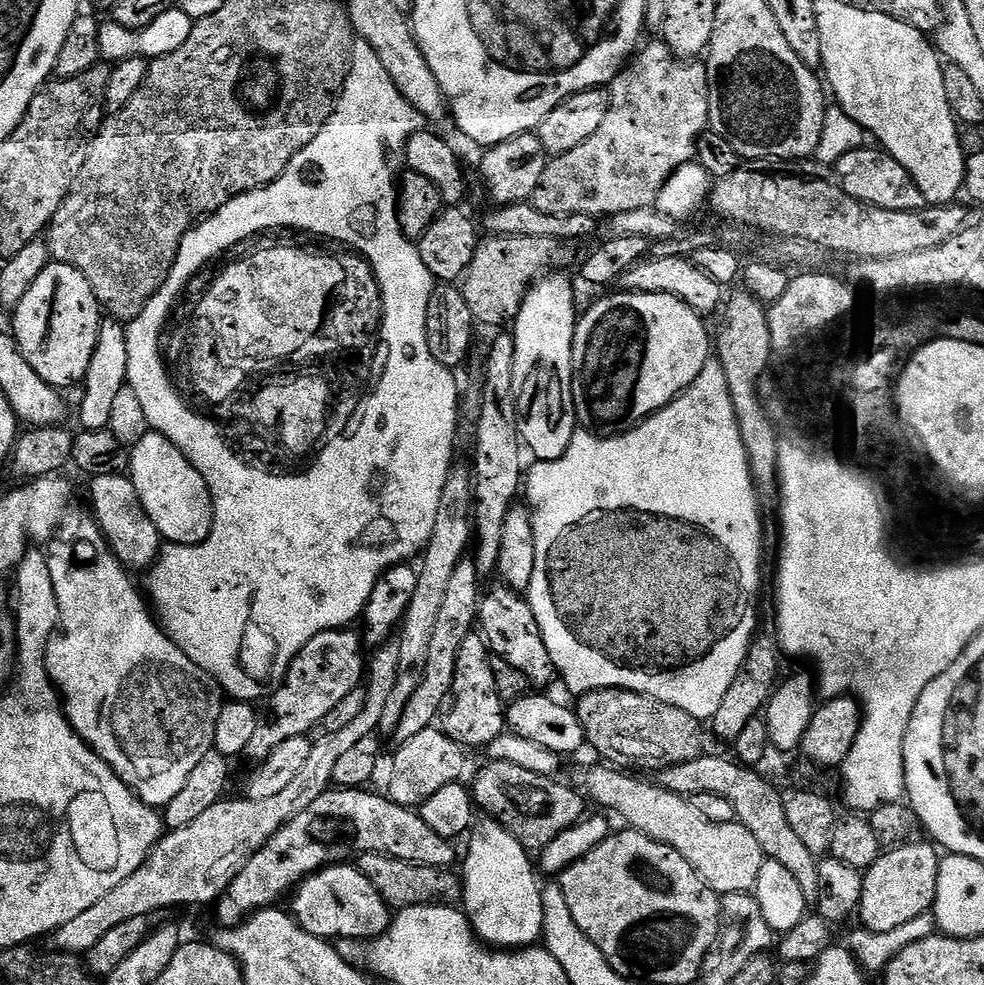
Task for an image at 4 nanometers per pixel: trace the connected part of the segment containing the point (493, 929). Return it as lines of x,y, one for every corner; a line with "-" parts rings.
495,822
477,823
471,829
472,841
464,856
462,871
462,911
472,925
472,931
485,945
496,950
519,950
535,945
544,930
544,898
542,884
536,881
537,869
528,861
529,849
523,848
517,840

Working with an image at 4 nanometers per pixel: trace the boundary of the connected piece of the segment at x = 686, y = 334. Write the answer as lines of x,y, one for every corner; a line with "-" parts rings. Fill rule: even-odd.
616,290
613,296
604,296
597,304
588,308
588,313
581,315
576,321
576,333
572,343
572,404
576,408
576,423
585,432
593,436
607,438
618,436
621,432
629,432
631,428
641,424
647,416
653,416
658,410
662,410
673,398
679,396
702,374
702,370
710,363
710,332
704,329
701,315
693,311
688,304
668,294
642,294
641,292
625,292

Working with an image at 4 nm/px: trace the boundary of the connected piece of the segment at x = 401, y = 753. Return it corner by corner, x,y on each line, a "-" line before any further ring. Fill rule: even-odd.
436,726
422,730
422,734
410,738
410,742
399,745
395,750
397,752
392,760
392,773
388,776
386,795
403,808
415,809
424,804
426,798
430,798
430,794
438,794
442,786
457,783
464,772
465,749
446,738
446,734
442,734

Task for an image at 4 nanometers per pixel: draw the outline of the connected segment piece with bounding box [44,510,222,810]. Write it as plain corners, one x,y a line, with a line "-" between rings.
88,510
76,511
69,511
60,531
46,544
60,626
44,655
44,664
72,731
112,767
115,776
143,804
163,810
182,791
182,786
186,786
186,778
190,778
194,766
213,751
214,726
218,726
222,707
221,693
154,619
141,589
139,592
128,577
129,569
120,563
100,533
96,517

